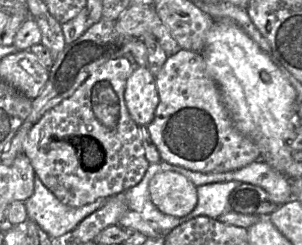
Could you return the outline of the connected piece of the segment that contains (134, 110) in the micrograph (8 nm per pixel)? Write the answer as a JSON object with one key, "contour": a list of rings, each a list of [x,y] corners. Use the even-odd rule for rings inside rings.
{"contour":[[[135,67],[127,79],[124,97],[129,114],[137,125],[147,126],[154,119],[159,95],[155,76],[147,67]]]}

